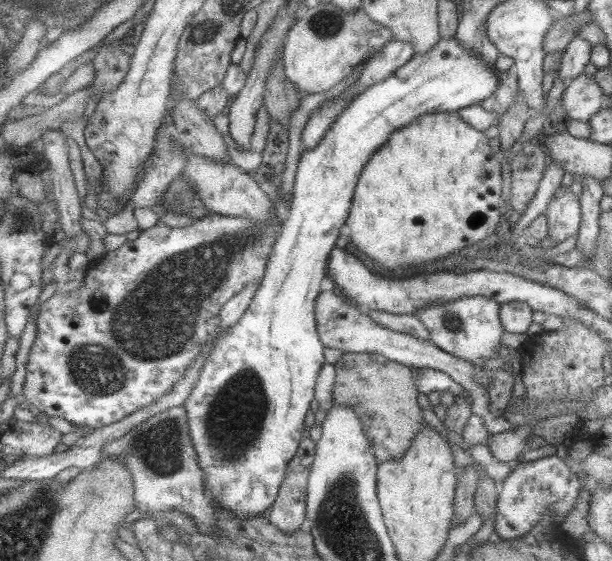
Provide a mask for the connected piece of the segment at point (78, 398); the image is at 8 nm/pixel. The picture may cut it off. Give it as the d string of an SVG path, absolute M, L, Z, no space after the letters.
M265 170L261 175L266 190L272 199L272 212L276 214L272 225L260 225L250 218L231 216L219 213L209 213L195 219L190 225L181 228L172 228L162 222L157 223L153 228L144 230L134 240L128 240L118 249L107 251L99 260L92 260L85 282L67 294L55 294L49 298L40 309L37 319L37 335L34 345L30 348L30 355L26 364L26 379L23 384L23 394L27 402L45 414L47 417L60 416L79 427L95 430L103 426L111 426L117 421L126 419L137 409L151 406L157 399L165 396L176 384L185 378L185 372L191 368L191 364L201 356L201 349L209 340L210 329L207 327L207 320L219 316L221 310L235 297L240 294L246 286L252 282L264 281L265 273L268 272L268 264L273 249L276 248L277 239L284 229L285 219L290 209L290 201L283 201L281 183L279 177Z

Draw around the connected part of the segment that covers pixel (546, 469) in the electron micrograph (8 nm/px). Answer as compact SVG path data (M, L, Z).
M558 453L533 461L516 460L511 464L509 474L500 482L494 507L494 536L509 540L523 536L540 521L544 514L553 519L564 517L572 510L580 481L576 474L565 465L563 457Z

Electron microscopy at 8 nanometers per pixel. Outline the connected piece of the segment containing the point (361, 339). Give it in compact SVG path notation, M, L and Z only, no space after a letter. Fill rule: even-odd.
M335 291L322 292L320 298L317 300L316 316L321 341L326 347L337 348L343 353L377 352L377 354L383 354L383 356L394 362L399 362L411 368L433 368L435 370L441 370L441 372L445 372L447 376L455 382L458 382L468 392L472 415L481 418L484 422L485 431L488 432L489 436L500 434L501 432L511 429L511 423L495 417L493 413L489 411L489 399L486 391L489 381L482 386L477 385L477 383L473 381L477 373L483 371L480 366L471 365L471 363L467 361L445 353L445 350L439 345L433 345L433 342L425 342L425 340L421 340L417 338L417 336L397 332L397 330L391 330L385 328L385 326L381 326L381 324L377 324L377 322L371 320L371 318L367 316L367 312L362 311L357 304L351 304L351 302L343 300L341 295Z

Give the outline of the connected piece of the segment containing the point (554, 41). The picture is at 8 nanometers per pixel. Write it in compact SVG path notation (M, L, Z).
M588 10L575 15L562 17L559 22L551 24L543 33L541 48L543 52L563 52L566 44L575 36L576 30L583 24L592 22L592 16Z

